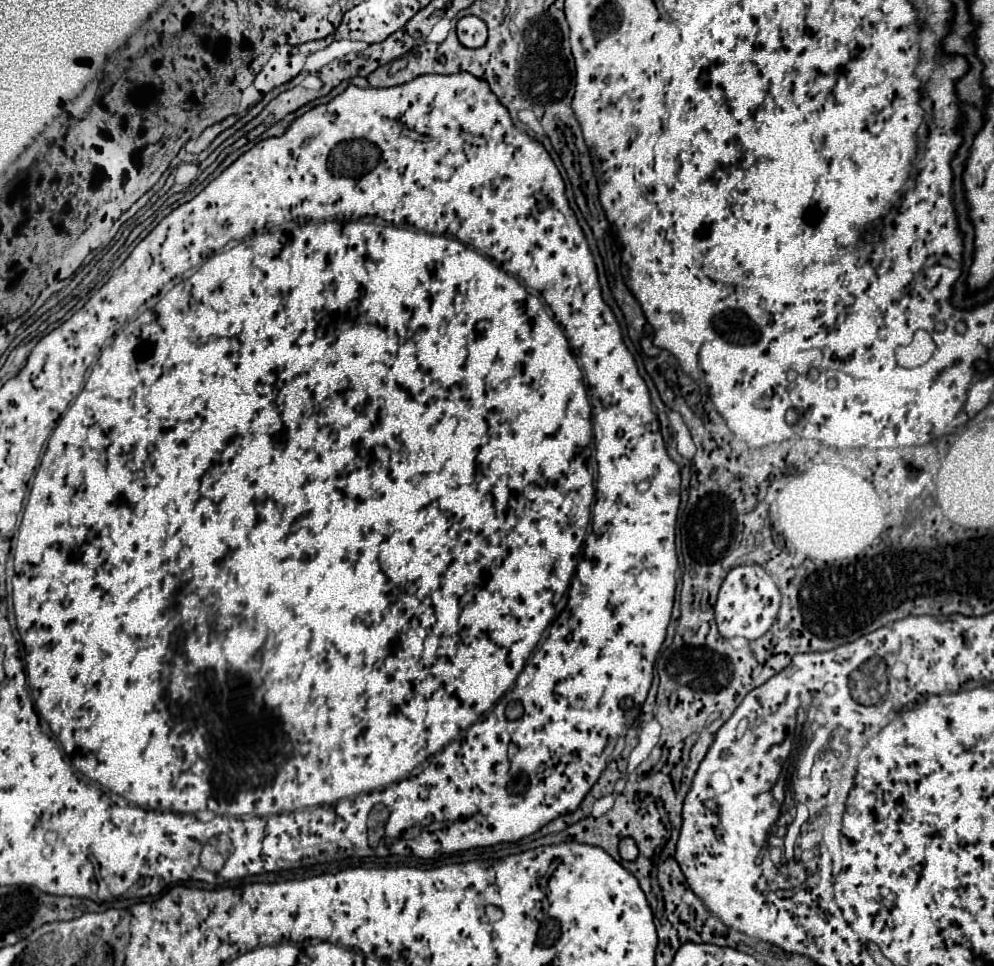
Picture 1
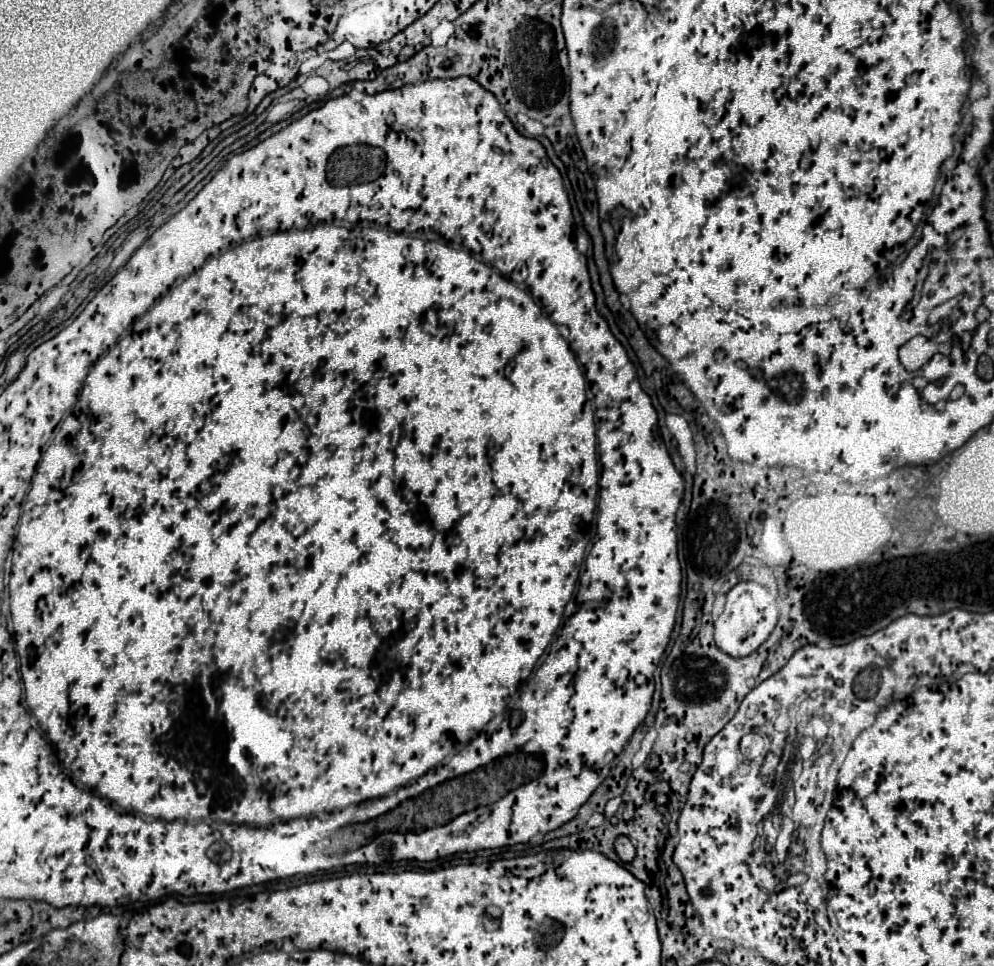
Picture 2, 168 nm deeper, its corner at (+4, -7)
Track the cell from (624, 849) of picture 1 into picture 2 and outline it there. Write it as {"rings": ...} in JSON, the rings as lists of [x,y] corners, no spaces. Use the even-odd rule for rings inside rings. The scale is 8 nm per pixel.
{"rings":[[[619,836],[619,838],[615,840],[615,852],[617,852],[617,856],[619,856],[621,862],[631,862],[631,860],[635,858],[635,848],[633,848],[633,844],[629,842],[627,836]]]}

